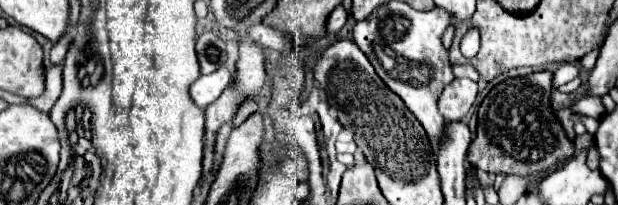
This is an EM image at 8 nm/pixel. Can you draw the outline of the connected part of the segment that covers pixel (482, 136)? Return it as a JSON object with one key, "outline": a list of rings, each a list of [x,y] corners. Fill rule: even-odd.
{"outline":[[[536,72],[522,78],[512,78],[500,82],[490,90],[484,102],[478,108],[478,132],[472,140],[472,156],[468,152],[468,162],[474,168],[482,168],[492,174],[530,174],[530,172],[546,172],[554,162],[560,162],[572,156],[572,142],[566,138],[560,122],[554,118],[550,108],[550,90],[552,90],[552,72]]]}

